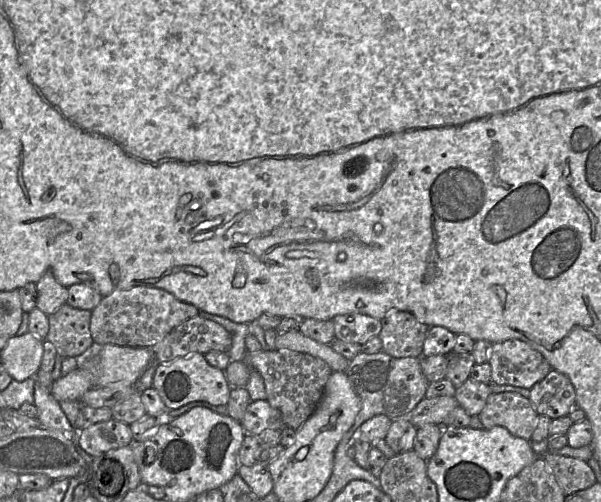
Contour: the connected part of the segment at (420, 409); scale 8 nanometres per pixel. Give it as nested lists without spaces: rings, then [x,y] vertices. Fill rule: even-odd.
[[[454,396],[436,397],[432,399],[424,398],[404,418],[398,419],[406,419],[415,427],[424,425],[437,425],[442,427],[444,419],[458,406],[459,404]]]

